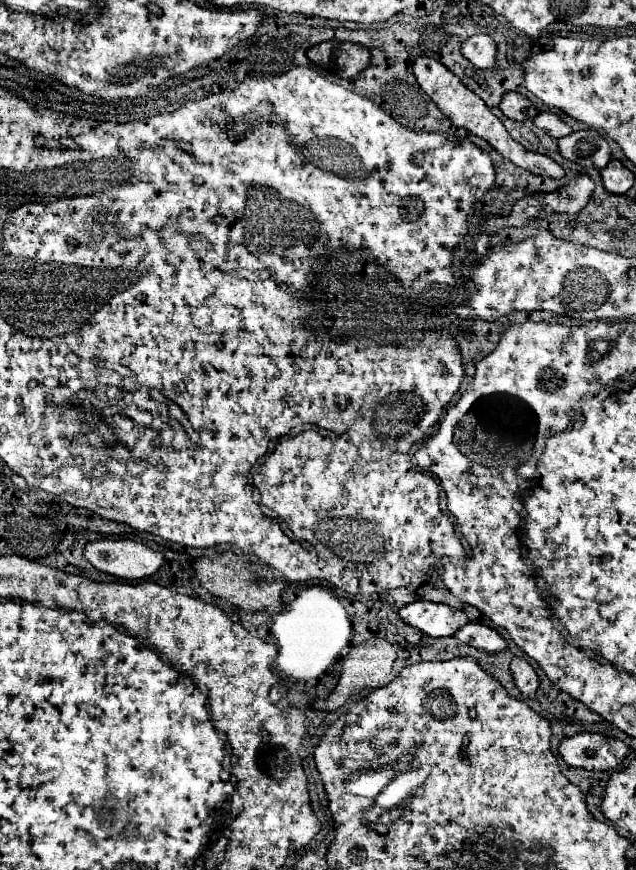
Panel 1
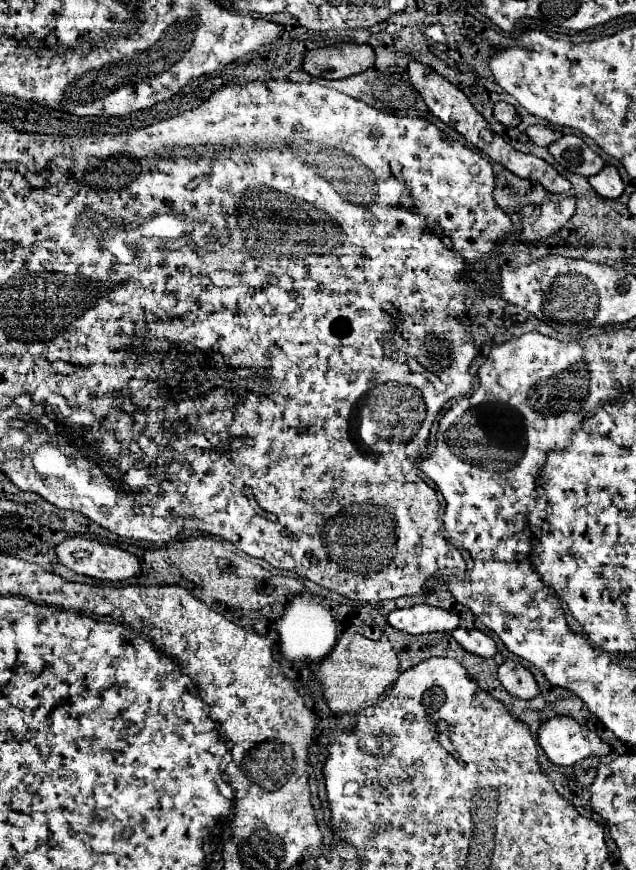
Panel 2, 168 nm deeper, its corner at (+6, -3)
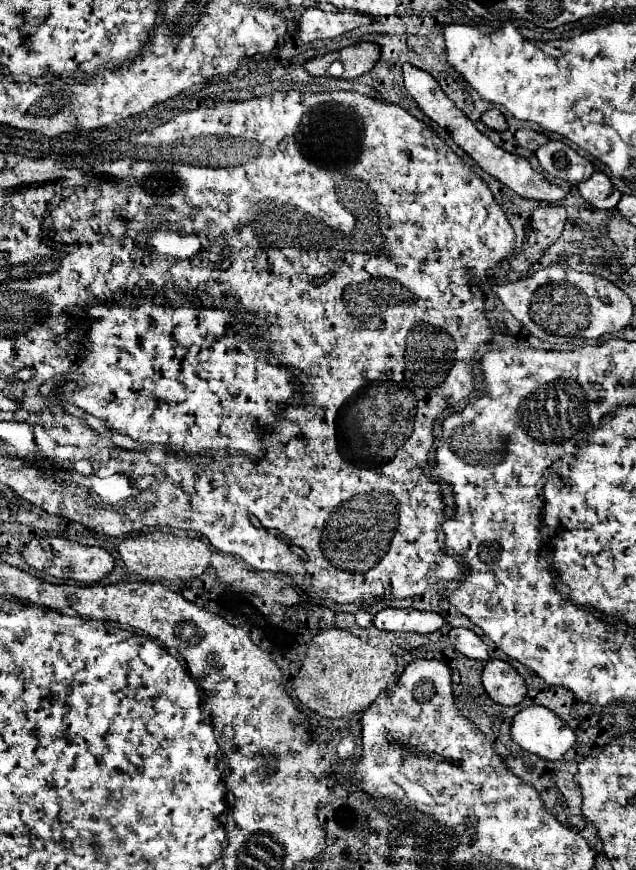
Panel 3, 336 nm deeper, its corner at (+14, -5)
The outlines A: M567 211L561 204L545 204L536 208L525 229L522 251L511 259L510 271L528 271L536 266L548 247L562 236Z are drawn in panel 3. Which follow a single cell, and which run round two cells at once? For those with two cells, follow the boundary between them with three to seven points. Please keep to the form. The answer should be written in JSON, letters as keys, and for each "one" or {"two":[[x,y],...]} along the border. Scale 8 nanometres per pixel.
{"A":"one"}

